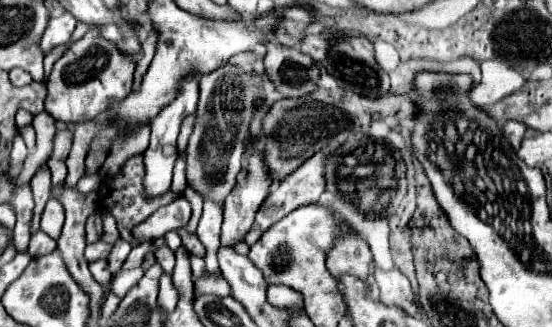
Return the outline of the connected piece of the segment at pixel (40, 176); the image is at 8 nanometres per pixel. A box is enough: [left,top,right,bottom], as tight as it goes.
[30,165,52,233]

